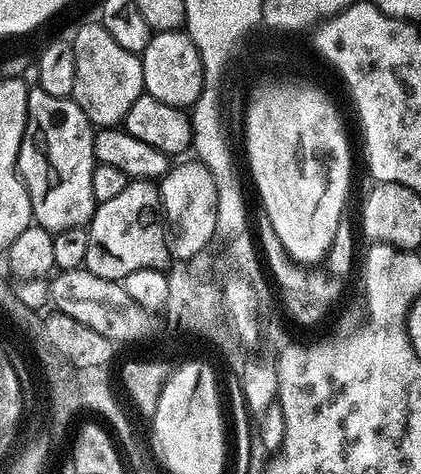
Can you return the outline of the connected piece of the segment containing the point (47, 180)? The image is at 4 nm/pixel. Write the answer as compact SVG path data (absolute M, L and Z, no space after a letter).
M39 87L28 90L28 122L24 128L24 138L20 144L18 172L30 195L32 215L35 224L58 234L63 229L78 229L87 226L96 213L98 204L92 186L92 171L98 162L94 155L94 126L88 116L78 107L72 97L46 95Z

